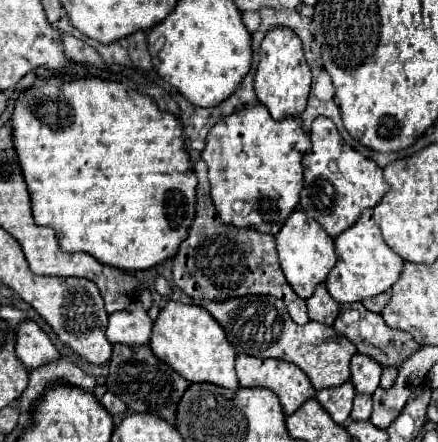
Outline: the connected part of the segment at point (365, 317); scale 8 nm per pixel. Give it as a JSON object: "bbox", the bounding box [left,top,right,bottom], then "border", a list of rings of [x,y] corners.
{"bbox":[333,309,419,369],"border":[[[361,309],[359,321],[343,323],[339,317],[333,327],[357,347],[357,353],[367,353],[367,357],[373,357],[381,367],[399,369],[401,361],[419,349],[417,341],[413,341],[413,335],[387,327],[381,315],[367,309]]]}

